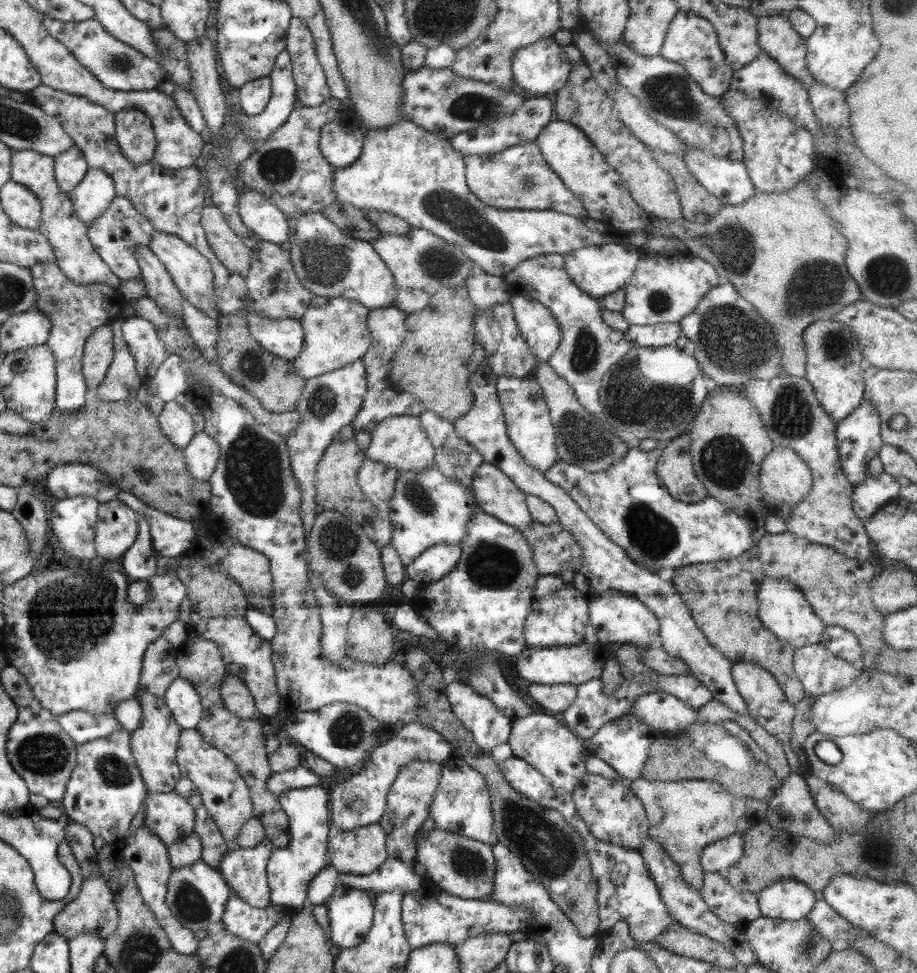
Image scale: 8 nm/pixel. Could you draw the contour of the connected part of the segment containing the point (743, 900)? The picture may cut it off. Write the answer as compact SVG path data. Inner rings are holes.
M719 871L707 874L700 893L709 910L736 930L744 932L754 920L762 917L757 893L740 892Z

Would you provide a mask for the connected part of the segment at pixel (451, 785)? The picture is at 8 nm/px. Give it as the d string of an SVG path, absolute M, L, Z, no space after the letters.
M450 756L442 763L441 778L429 818L434 821L436 828L456 833L456 836L478 840L486 845L496 845L498 838L494 830L491 795L484 776L456 756Z

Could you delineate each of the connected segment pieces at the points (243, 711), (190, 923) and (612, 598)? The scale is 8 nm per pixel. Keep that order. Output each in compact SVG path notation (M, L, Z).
M227 674L221 682L220 692L225 707L232 714L246 720L256 718L254 697L240 677Z
M200 860L186 867L173 869L169 878L166 902L172 916L186 928L196 932L209 930L220 924L231 895L232 890L223 874Z
M604 591L595 599L588 600L588 605L590 622L596 629L597 640L604 646L611 642L649 646L659 636L659 620L656 615L627 592Z

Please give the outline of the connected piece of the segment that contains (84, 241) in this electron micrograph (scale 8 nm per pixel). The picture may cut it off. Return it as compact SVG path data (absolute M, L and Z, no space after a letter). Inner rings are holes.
M33 150L14 151L11 160L11 181L31 189L42 201L43 222L39 231L47 236L56 257L56 264L62 269L62 272L76 284L104 283L118 289L121 280L93 249L88 236L89 228L75 213L69 193L62 192L58 186L55 179L54 157L38 154Z

